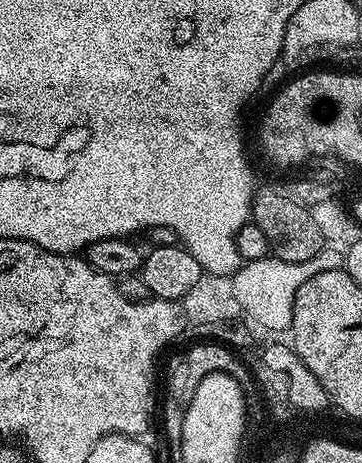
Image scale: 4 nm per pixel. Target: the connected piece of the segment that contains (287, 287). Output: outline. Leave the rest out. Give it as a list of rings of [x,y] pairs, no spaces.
[[[325,245],[308,261],[287,262],[268,255],[257,261],[246,262],[235,272],[230,282],[242,314],[252,324],[255,322],[269,331],[285,333],[291,328],[293,305],[301,285],[311,280],[317,273],[340,271],[345,266],[346,254]]]

